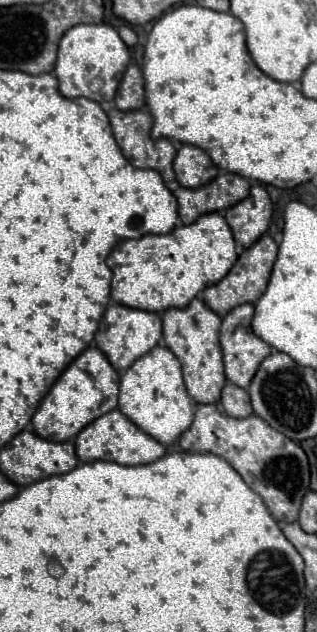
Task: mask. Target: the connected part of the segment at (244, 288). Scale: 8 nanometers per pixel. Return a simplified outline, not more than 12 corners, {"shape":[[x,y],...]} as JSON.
{"shape":[[260,237],[230,273],[202,291],[224,317],[266,291],[278,247]]}

